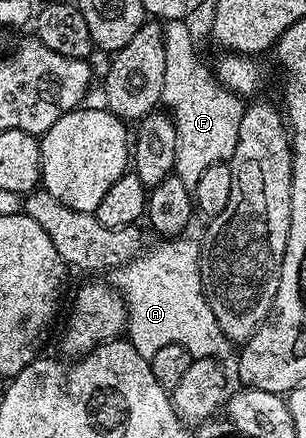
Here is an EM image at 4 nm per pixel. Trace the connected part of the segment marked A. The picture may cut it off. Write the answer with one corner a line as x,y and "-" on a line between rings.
176,237
164,241
153,251
145,250
129,263
115,268
110,275
112,286
124,298
128,309
126,338
149,361
162,345
175,343
187,349
193,359
215,357
224,361
234,351
204,296
200,280
200,243
188,238

